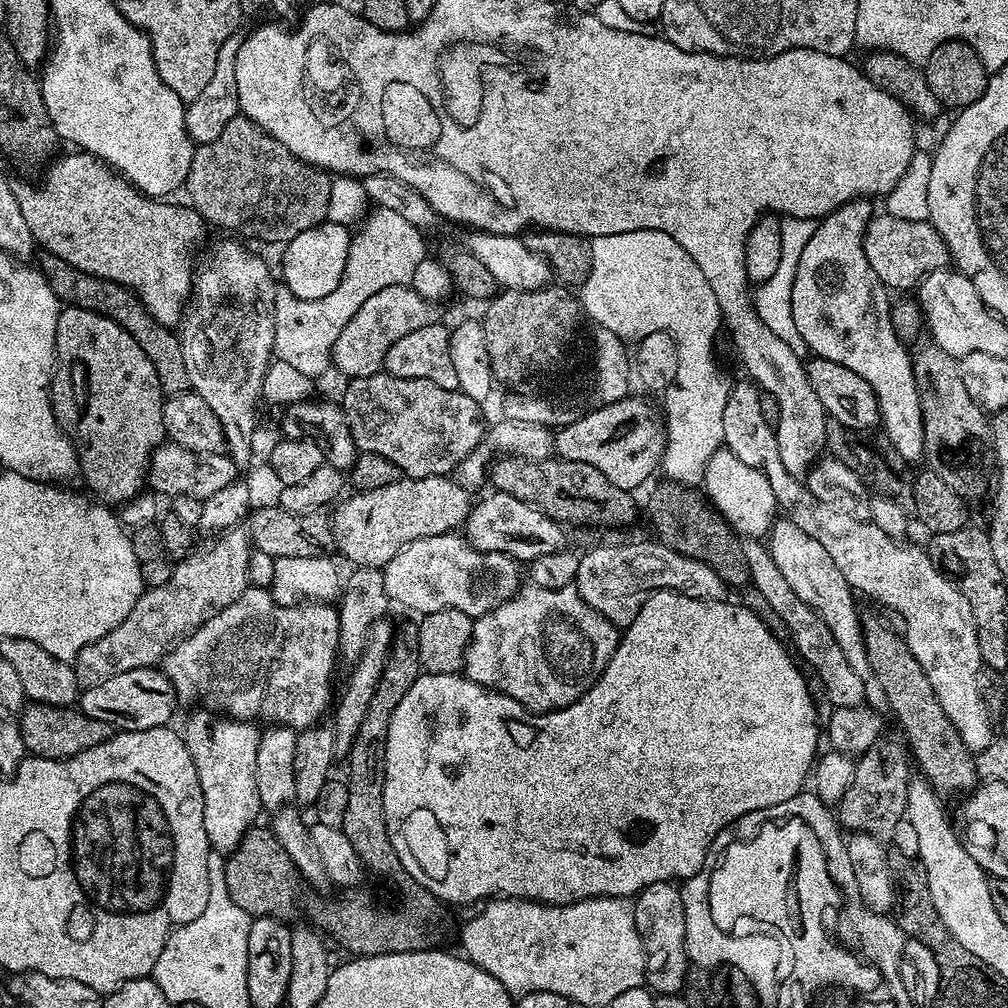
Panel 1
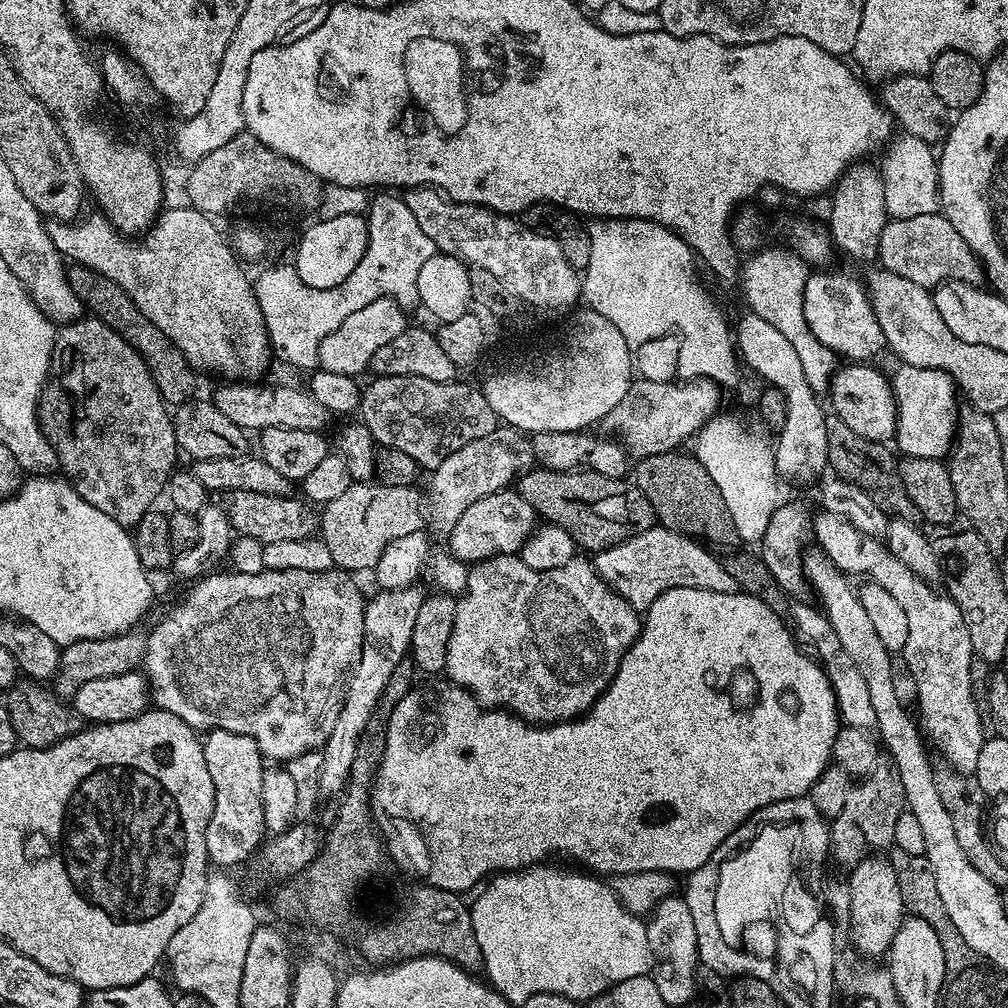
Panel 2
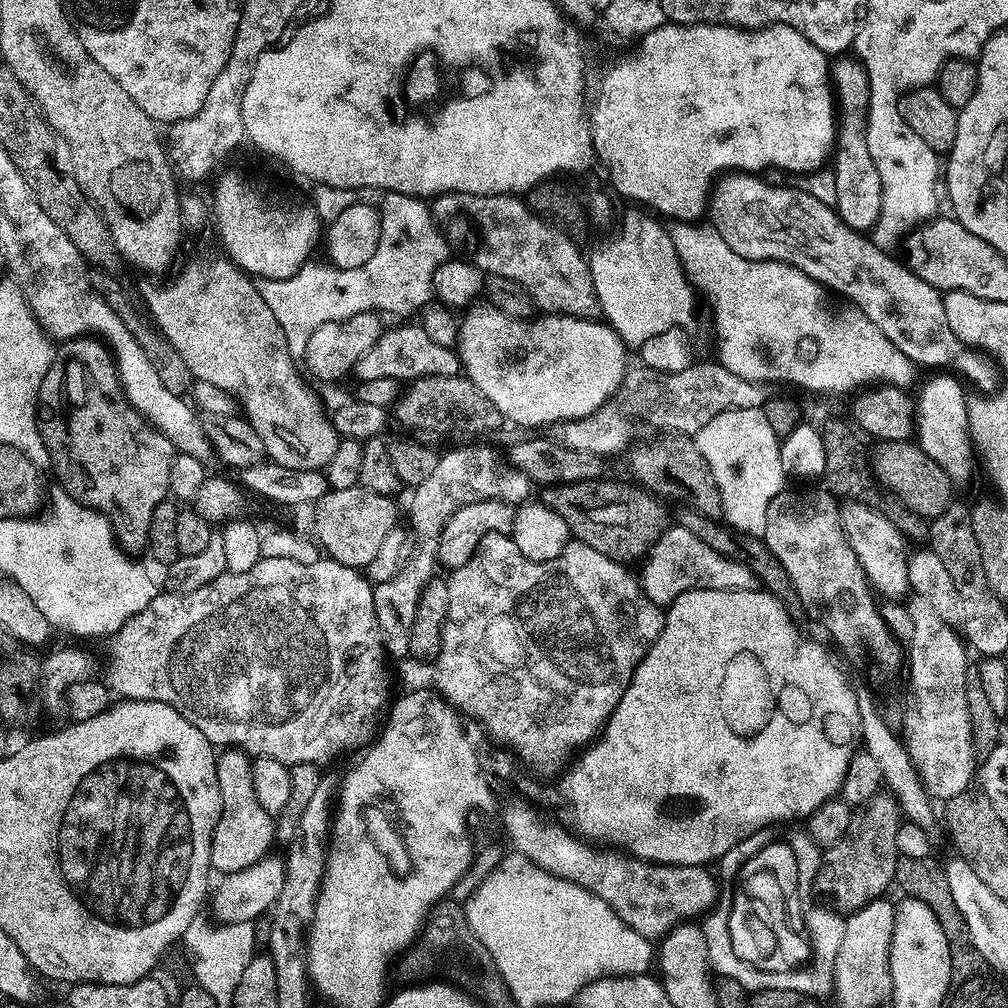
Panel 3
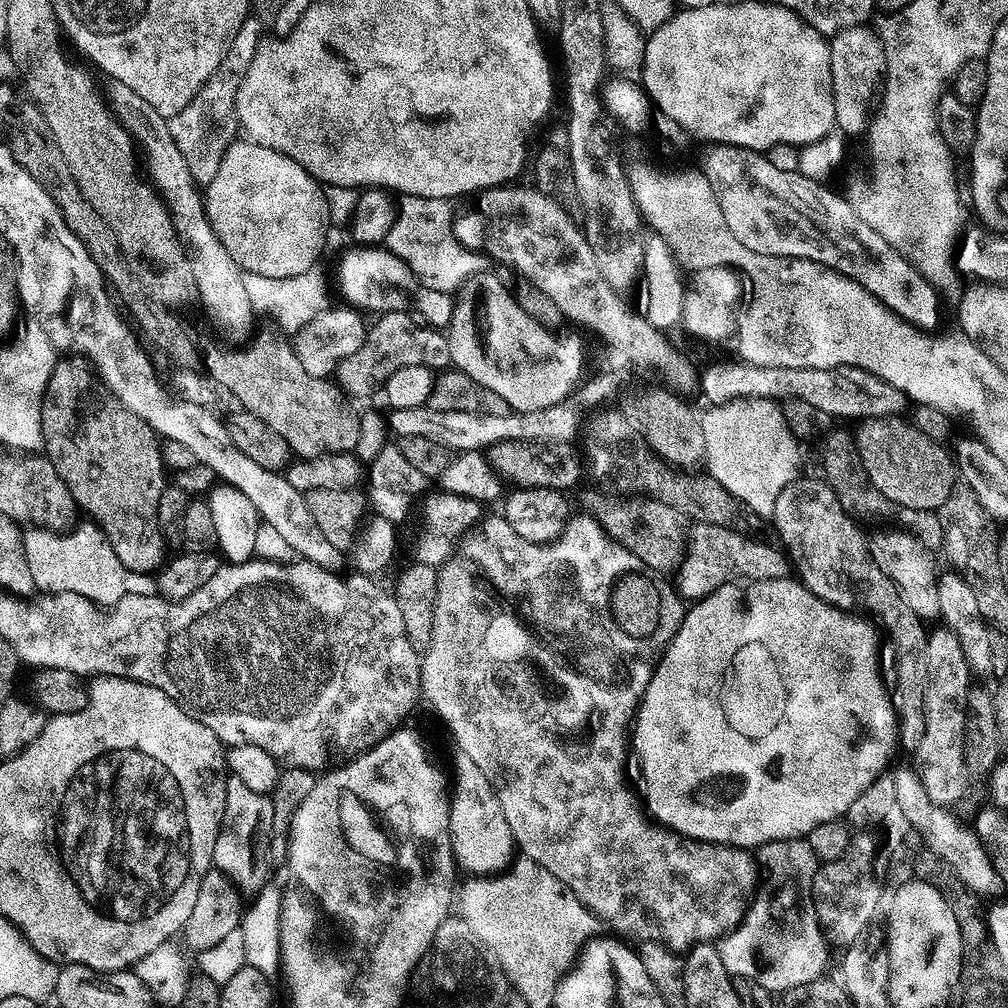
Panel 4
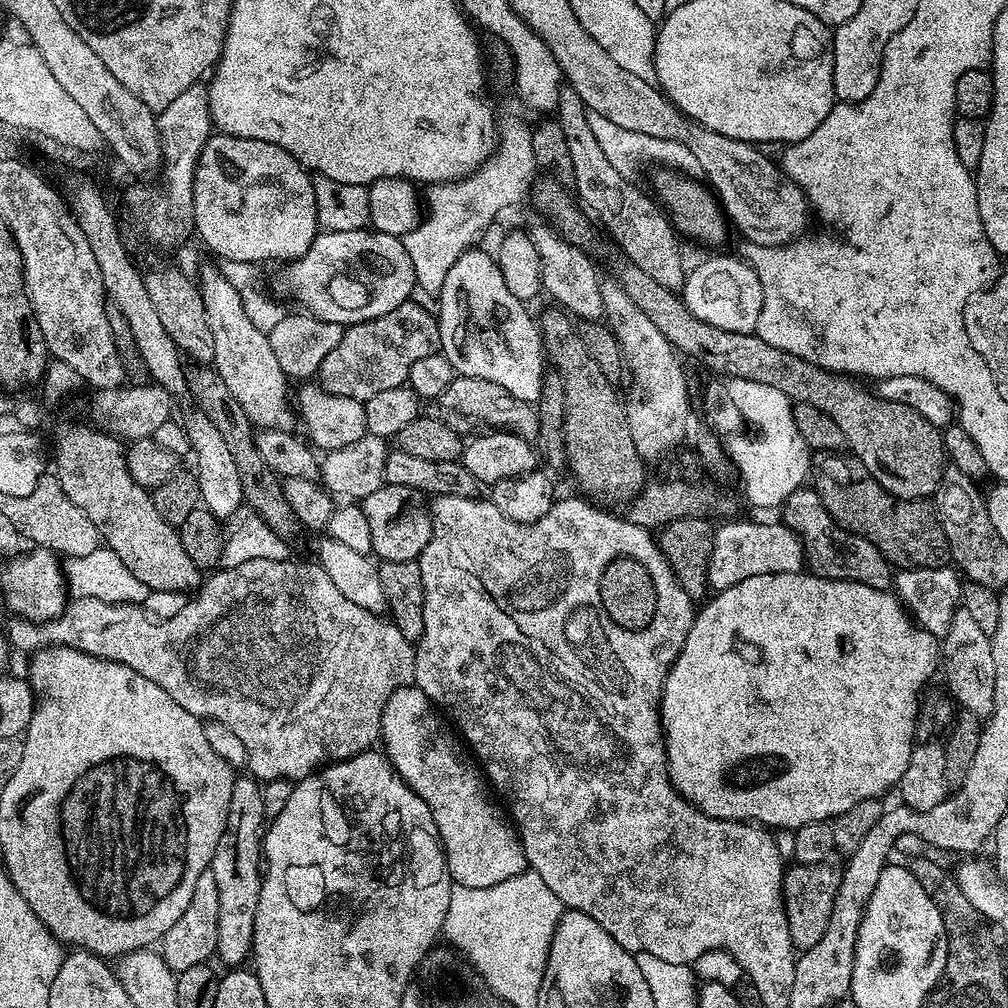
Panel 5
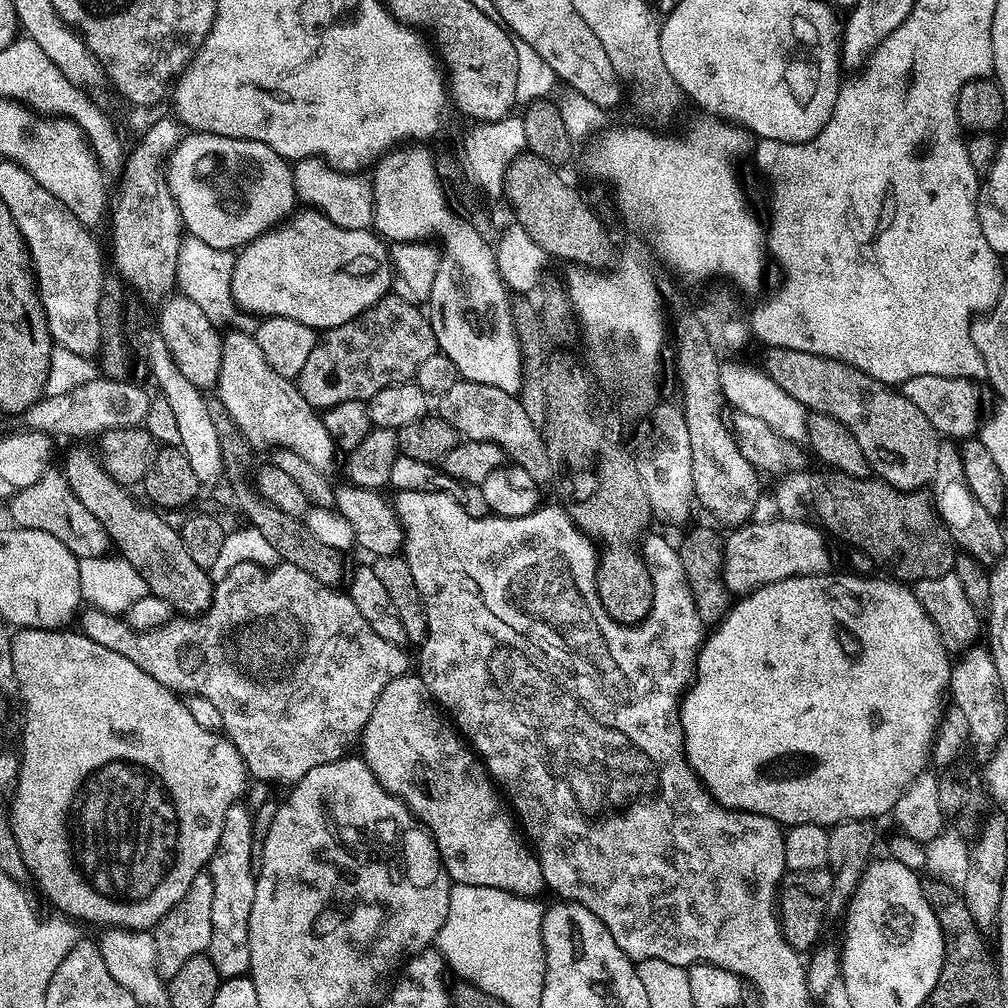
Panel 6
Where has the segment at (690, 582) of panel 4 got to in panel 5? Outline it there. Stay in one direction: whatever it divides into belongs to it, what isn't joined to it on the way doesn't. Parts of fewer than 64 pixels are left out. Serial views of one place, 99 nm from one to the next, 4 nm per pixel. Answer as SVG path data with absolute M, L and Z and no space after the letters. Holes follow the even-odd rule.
M724 522L721 528L717 527L715 529L713 538L712 538L712 553L710 554L710 562L708 563L708 587L713 593L724 592L730 586L735 584L741 584L746 582L746 578L754 578L758 574L790 574L791 572L801 571L805 567L806 557L804 554L804 547L800 545L800 539L793 534L791 530L785 528L783 523L776 522L776 524L750 524L744 522L742 524L730 524L734 522Z

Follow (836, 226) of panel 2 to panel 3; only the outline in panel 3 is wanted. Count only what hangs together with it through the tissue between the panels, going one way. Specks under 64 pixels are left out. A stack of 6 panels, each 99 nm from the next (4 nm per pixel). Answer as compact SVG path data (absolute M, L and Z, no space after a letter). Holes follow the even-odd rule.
M840 58L831 65L830 68L830 80L834 85L834 104L838 109L838 127L836 129L836 142L834 145L834 160L836 156L836 163L834 163L834 169L837 176L837 202L835 204L835 210L840 215L841 220L846 221L852 228L858 232L867 233L869 230L875 229L878 222L878 214L882 210L882 178L878 178L878 166L874 166L874 157L870 154L870 146L868 145L868 107L870 106L870 82L868 81L868 71L864 68L859 59L851 58L852 60L844 60L848 58Z

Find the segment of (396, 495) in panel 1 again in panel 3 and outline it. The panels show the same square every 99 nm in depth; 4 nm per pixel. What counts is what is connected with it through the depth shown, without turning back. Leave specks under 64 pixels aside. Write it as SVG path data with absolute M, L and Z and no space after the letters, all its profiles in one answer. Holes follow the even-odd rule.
M359 486L325 491L314 504L317 536L315 539L319 547L342 566L357 570L367 569L368 564L374 560L374 554L382 550L386 534L390 534L390 530L397 527L396 502L393 497L383 496Z

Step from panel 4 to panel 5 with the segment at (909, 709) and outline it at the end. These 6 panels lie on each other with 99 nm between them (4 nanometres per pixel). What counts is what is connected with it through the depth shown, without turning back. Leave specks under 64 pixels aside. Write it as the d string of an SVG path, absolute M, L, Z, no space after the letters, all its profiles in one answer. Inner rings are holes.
M801 486L782 506L782 523L800 539L804 547L806 568L813 576L827 580L849 580L871 588L891 589L894 584L894 569L885 556L870 542L860 536L851 536L844 528L839 528L830 518L822 498L818 498L816 489Z

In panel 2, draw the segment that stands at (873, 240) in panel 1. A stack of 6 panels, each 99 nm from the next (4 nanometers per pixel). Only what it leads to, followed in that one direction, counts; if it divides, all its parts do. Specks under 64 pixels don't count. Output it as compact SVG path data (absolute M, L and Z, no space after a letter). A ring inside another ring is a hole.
M939 211L918 214L914 218L889 219L876 244L875 255L880 256L879 267L901 278L910 278L910 282L918 282L918 286L929 290L948 280L979 285L986 276L980 259L972 253L962 234L958 234L958 230L954 230Z

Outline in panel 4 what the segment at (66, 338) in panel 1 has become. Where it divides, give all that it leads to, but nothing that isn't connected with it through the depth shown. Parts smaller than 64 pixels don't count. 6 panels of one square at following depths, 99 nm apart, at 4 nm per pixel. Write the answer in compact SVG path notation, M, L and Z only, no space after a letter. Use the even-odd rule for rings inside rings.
M60 358L50 374L50 382L46 382L40 432L44 435L43 455L47 456L54 470L58 470L58 478L66 482L66 490L70 490L77 509L83 515L85 512L88 515L85 517L102 529L114 554L118 554L118 562L131 572L155 573L166 560L166 534L158 522L158 498L166 487L166 480L163 480L166 469L156 431L100 383L99 376L85 359Z

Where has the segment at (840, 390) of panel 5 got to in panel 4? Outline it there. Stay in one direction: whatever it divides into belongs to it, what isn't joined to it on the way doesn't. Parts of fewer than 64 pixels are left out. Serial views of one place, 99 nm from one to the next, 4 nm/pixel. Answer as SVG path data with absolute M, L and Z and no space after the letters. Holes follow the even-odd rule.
M879 416L859 421L854 428L856 449L870 482L889 502L895 504L897 508L936 512L958 486L956 461L949 449L947 452L938 441L931 440L922 429L915 428L906 421L907 419L898 416Z

